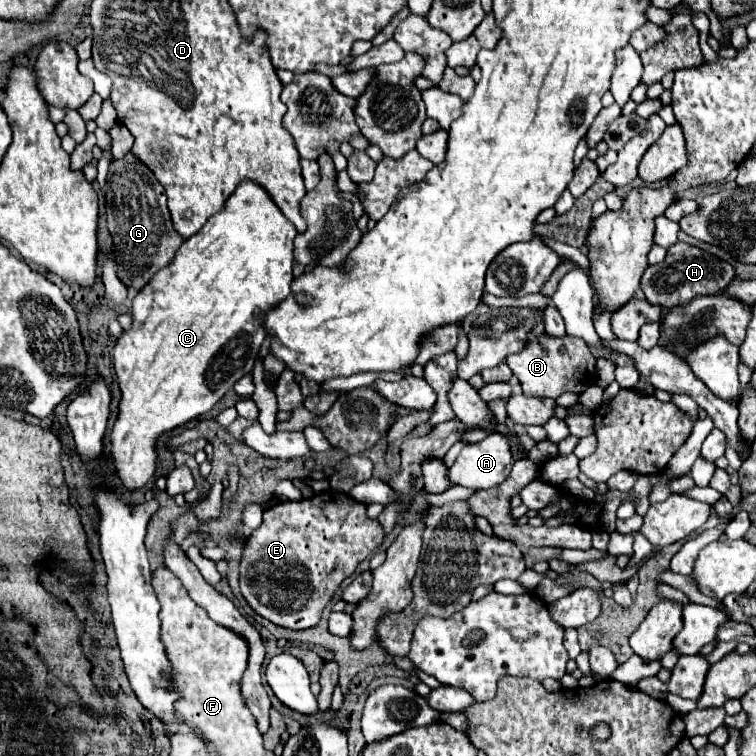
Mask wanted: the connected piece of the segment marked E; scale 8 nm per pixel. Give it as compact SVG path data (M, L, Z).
M326 490L300 502L280 502L264 512L262 526L246 540L240 562L242 596L260 616L282 628L312 628L334 592L382 540L382 524L370 520L366 506L348 494Z

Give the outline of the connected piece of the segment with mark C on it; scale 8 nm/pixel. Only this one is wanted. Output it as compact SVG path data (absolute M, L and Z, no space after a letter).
M246 178L238 184L238 188L232 192L232 196L226 200L226 204L222 206L222 210L214 216L208 218L208 222L202 226L202 230L194 236L190 236L188 240L182 242L182 246L178 248L178 254L174 256L174 262L170 262L170 266L164 266L162 270L158 270L158 274L154 274L154 278L138 292L138 296L132 300L132 318L134 324L128 332L124 332L118 338L118 344L114 346L114 368L116 368L116 376L118 376L118 384L122 390L122 400L120 400L120 414L118 420L114 422L112 428L112 460L116 466L118 476L122 478L124 486L134 490L134 488L142 488L154 474L156 470L156 452L154 452L154 444L158 440L158 436L170 428L176 428L180 424L186 424L188 420L208 412L242 376L250 374L258 356L258 350L266 338L266 332L262 328L262 324L252 318L252 312L256 308L260 310L268 310L274 304L278 304L280 300L284 300L290 294L290 282L292 282L292 266L294 266L294 238L298 236L298 230L294 228L294 224L278 210L278 206L274 204L274 200L270 198L270 194L266 194L264 188L258 188L254 180Z

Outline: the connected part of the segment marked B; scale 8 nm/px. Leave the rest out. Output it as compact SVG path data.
M550 334L538 336L538 340L528 340L522 352L512 354L504 360L514 376L520 380L520 386L526 396L548 396L558 398L564 392L584 392L590 384L594 384L596 358L582 338L562 336L550 338Z

